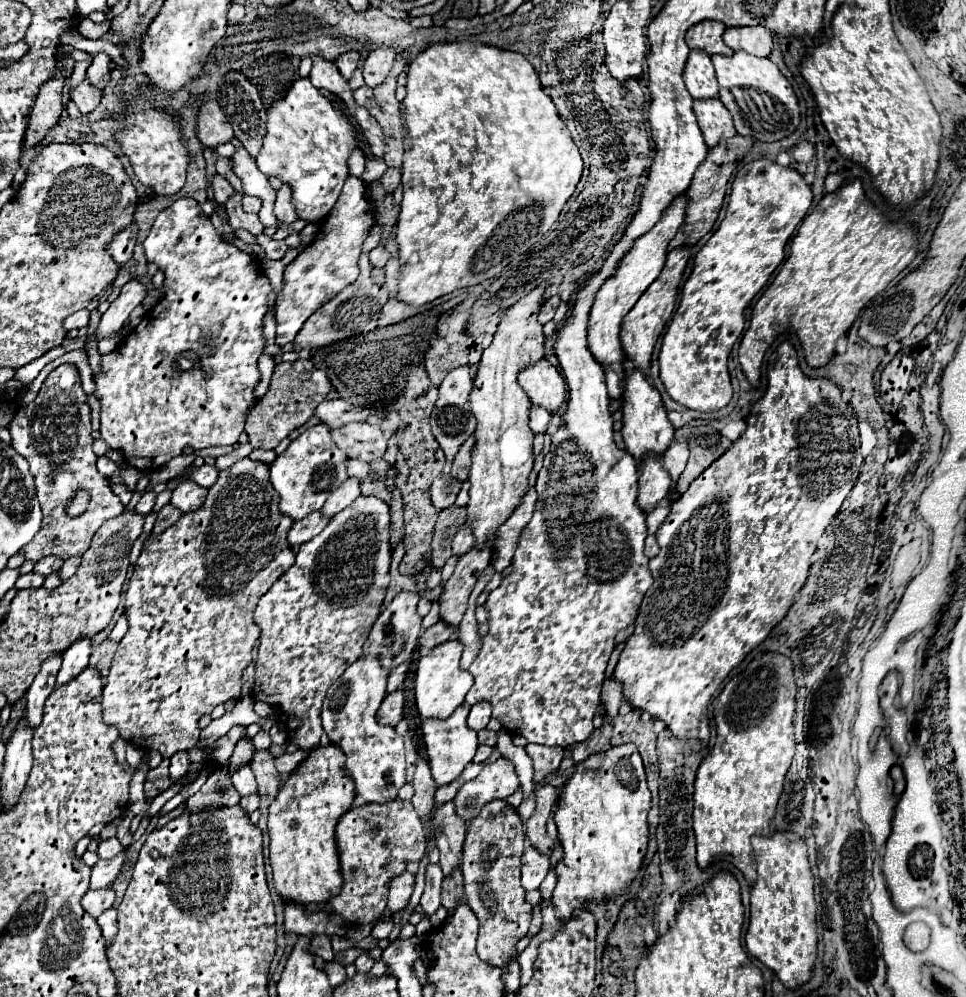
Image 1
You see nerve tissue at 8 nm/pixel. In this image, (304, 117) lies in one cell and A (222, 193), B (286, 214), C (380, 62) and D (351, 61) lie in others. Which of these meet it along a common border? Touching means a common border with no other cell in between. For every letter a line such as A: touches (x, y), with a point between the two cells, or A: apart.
A: apart
B: touches (290, 199)
C: apart
D: apart

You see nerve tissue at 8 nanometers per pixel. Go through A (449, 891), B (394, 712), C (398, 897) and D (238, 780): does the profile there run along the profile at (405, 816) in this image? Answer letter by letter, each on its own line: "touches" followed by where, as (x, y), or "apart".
A: apart
B: apart
C: touches (388, 886)
D: apart

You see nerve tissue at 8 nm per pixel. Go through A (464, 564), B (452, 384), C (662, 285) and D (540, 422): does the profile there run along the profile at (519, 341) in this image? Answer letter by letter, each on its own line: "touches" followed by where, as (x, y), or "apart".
A: touches (481, 545)
B: touches (470, 406)
C: apart
D: touches (528, 421)

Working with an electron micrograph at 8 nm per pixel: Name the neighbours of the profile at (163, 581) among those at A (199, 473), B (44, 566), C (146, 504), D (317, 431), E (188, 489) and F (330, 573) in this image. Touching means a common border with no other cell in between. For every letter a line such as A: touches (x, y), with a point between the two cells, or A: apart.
A: touches (215, 481)
B: apart
C: apart
D: touches (275, 490)
E: touches (201, 505)
F: touches (266, 592)

